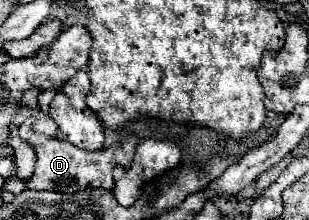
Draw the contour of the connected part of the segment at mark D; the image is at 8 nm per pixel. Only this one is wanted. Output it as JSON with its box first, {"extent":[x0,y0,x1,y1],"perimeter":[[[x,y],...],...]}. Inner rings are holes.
{"extent":[18,116,138,193],"perimeter":[[[29,116],[19,127],[18,135],[28,141],[30,145],[34,145],[36,149],[36,169],[32,179],[28,181],[30,189],[46,189],[46,191],[64,191],[64,193],[74,193],[78,189],[86,189],[86,187],[106,187],[112,189],[114,187],[114,175],[112,169],[116,165],[128,167],[132,163],[134,157],[134,149],[138,143],[138,135],[136,133],[124,133],[120,137],[120,143],[116,143],[114,147],[104,147],[98,153],[88,153],[82,149],[72,147],[72,143],[56,139],[56,137],[44,137],[34,133],[31,127],[36,122],[35,116]]]}

